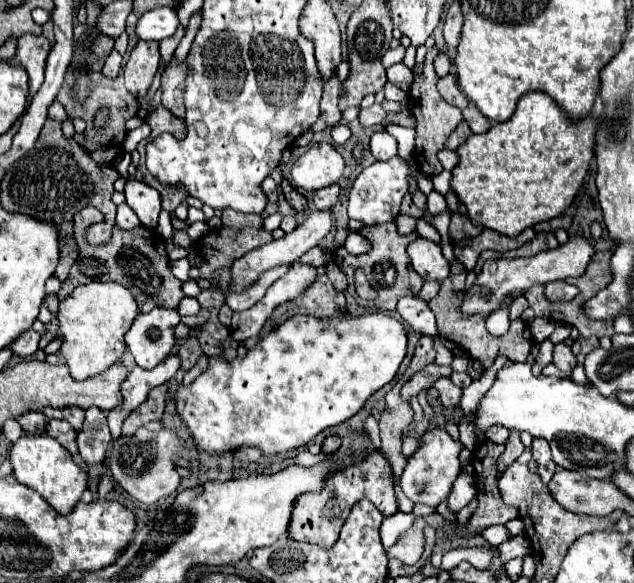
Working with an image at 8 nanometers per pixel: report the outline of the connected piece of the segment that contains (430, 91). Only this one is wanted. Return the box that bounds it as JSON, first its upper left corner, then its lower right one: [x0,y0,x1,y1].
[409,48,463,176]

